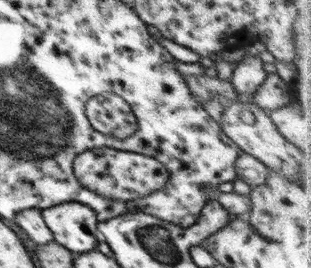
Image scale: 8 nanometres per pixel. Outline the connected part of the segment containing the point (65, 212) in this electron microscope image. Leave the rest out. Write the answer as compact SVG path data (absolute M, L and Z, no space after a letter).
M80 202L62 204L41 210L46 226L58 244L72 252L90 252L98 246L97 216L95 210Z

